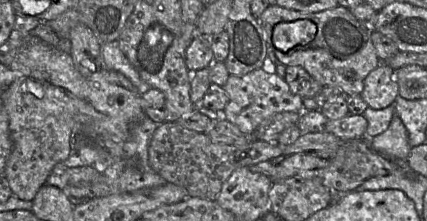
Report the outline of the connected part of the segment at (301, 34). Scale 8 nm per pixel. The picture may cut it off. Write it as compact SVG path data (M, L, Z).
M309 20L280 22L273 28L273 46L282 52L304 47L315 38L316 32L316 25Z

